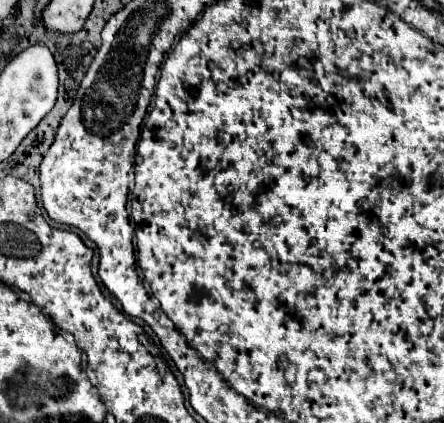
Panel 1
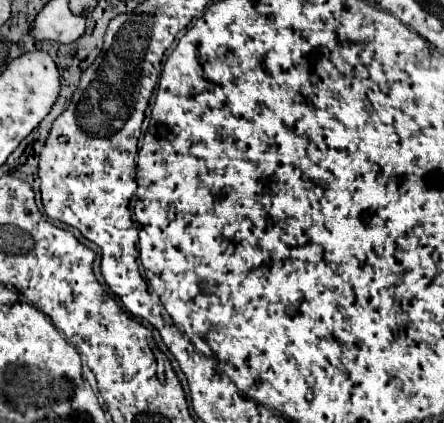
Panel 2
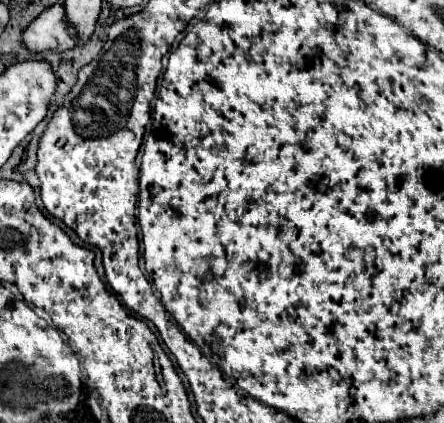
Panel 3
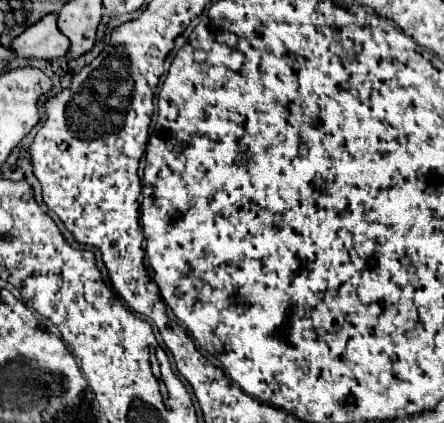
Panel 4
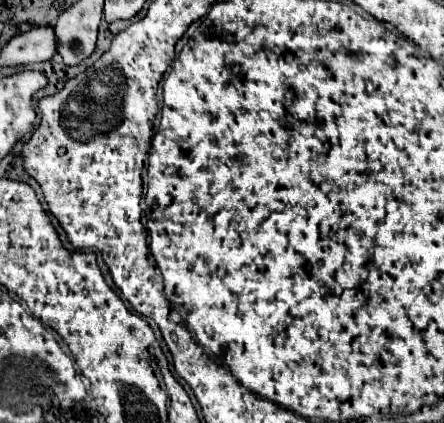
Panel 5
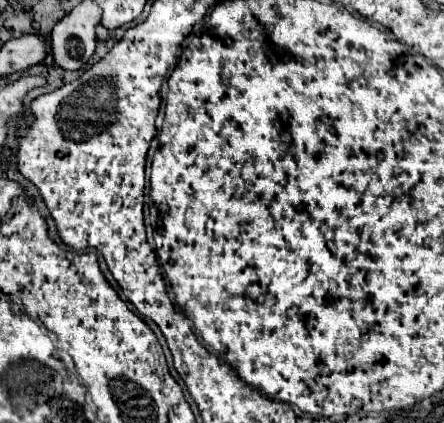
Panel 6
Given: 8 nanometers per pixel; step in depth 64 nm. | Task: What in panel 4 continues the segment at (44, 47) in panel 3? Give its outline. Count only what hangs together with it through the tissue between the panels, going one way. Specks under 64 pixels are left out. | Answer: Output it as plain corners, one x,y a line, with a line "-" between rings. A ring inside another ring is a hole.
56,14
44,16
34,26
26,28
18,38
10,42
10,52
18,58
52,60
62,58
68,50
68,40
56,26

